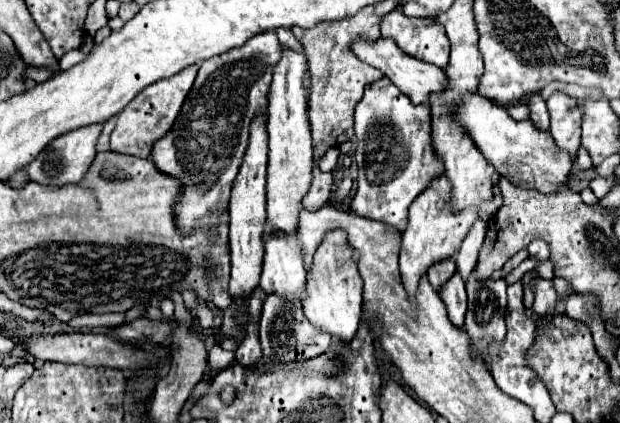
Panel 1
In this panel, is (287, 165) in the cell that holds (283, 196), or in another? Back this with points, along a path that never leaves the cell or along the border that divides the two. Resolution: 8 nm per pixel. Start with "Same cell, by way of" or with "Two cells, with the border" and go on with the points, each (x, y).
Same cell, by way of (282, 181)

